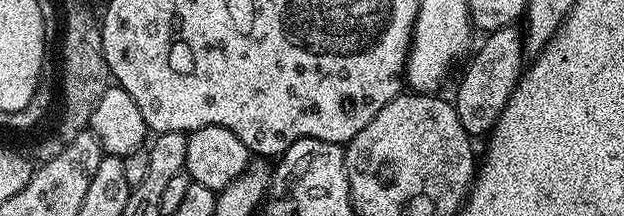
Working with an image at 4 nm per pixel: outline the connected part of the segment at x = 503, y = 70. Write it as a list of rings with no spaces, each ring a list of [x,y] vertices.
[[[518,25],[490,31],[484,38],[487,39],[483,47],[470,59],[472,62],[464,72],[453,97],[457,120],[461,120],[461,128],[465,128],[465,132],[472,136],[487,136],[494,130],[505,104],[509,104],[512,92],[519,85],[524,69],[525,38]]]

